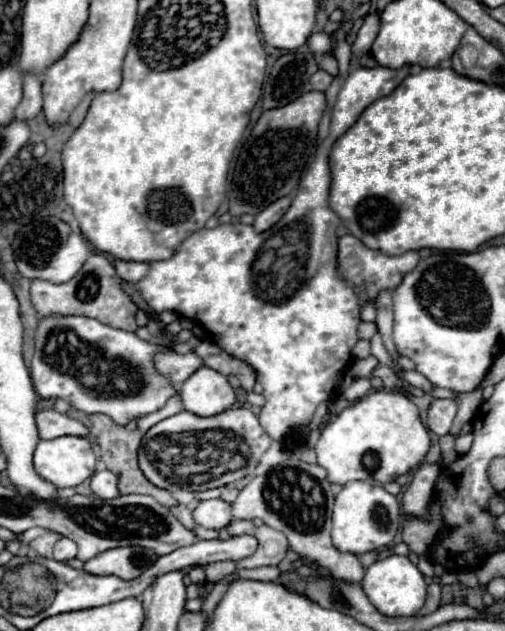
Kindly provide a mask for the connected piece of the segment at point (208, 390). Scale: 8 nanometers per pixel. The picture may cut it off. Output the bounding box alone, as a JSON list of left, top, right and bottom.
[180,366,236,416]

